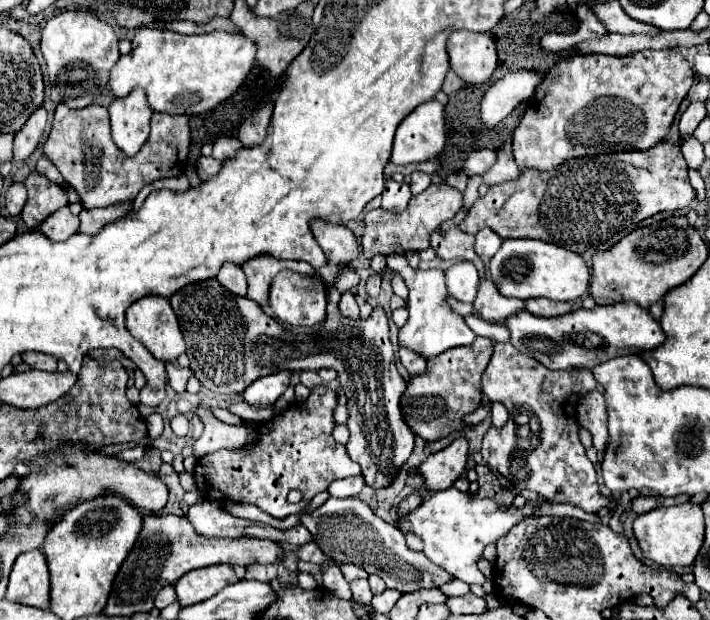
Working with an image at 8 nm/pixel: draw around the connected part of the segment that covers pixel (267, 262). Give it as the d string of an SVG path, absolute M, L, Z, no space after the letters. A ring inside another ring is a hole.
M258 255L258 257L252 257L248 261L244 261L244 273L246 273L246 279L248 279L248 299L254 299L256 303L260 303L262 307L268 303L268 289L270 289L270 283L272 279L276 277L278 271L284 271L284 269L294 269L294 271L300 271L304 275L314 275L316 271L304 263L304 261L282 261L282 259L276 259L272 255Z

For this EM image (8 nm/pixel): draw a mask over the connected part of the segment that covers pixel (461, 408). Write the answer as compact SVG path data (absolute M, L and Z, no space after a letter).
M476 337L472 345L454 347L428 359L426 373L410 379L402 399L402 415L408 427L412 427L412 433L420 435L426 441L436 441L452 431L462 429L462 415L472 413L480 407L480 377L492 357L492 345L492 339Z

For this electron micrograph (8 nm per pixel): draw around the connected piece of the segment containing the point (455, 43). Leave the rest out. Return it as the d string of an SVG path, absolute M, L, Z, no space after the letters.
M452 31L446 49L450 69L468 85L486 83L498 67L496 45L490 33Z

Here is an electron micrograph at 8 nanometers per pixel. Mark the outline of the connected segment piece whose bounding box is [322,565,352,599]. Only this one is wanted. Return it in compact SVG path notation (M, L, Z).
M322 565L322 571L324 571L324 587L328 591L332 591L340 599L350 599L352 597L352 591L344 589L344 577L340 573L340 567Z

